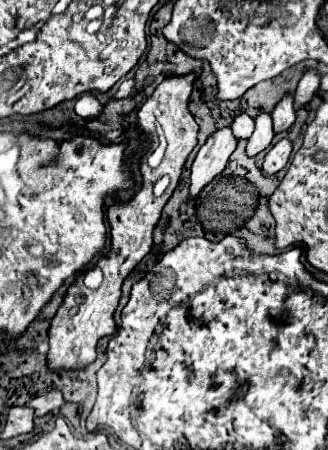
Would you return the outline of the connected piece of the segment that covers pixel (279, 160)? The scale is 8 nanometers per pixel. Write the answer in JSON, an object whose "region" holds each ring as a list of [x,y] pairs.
{"region":[[[289,138],[279,140],[275,146],[269,148],[269,152],[267,152],[265,160],[263,160],[263,172],[265,172],[267,176],[273,176],[273,174],[277,174],[279,170],[283,170],[285,164],[289,162],[291,152],[293,152],[291,140],[289,140]]]}

